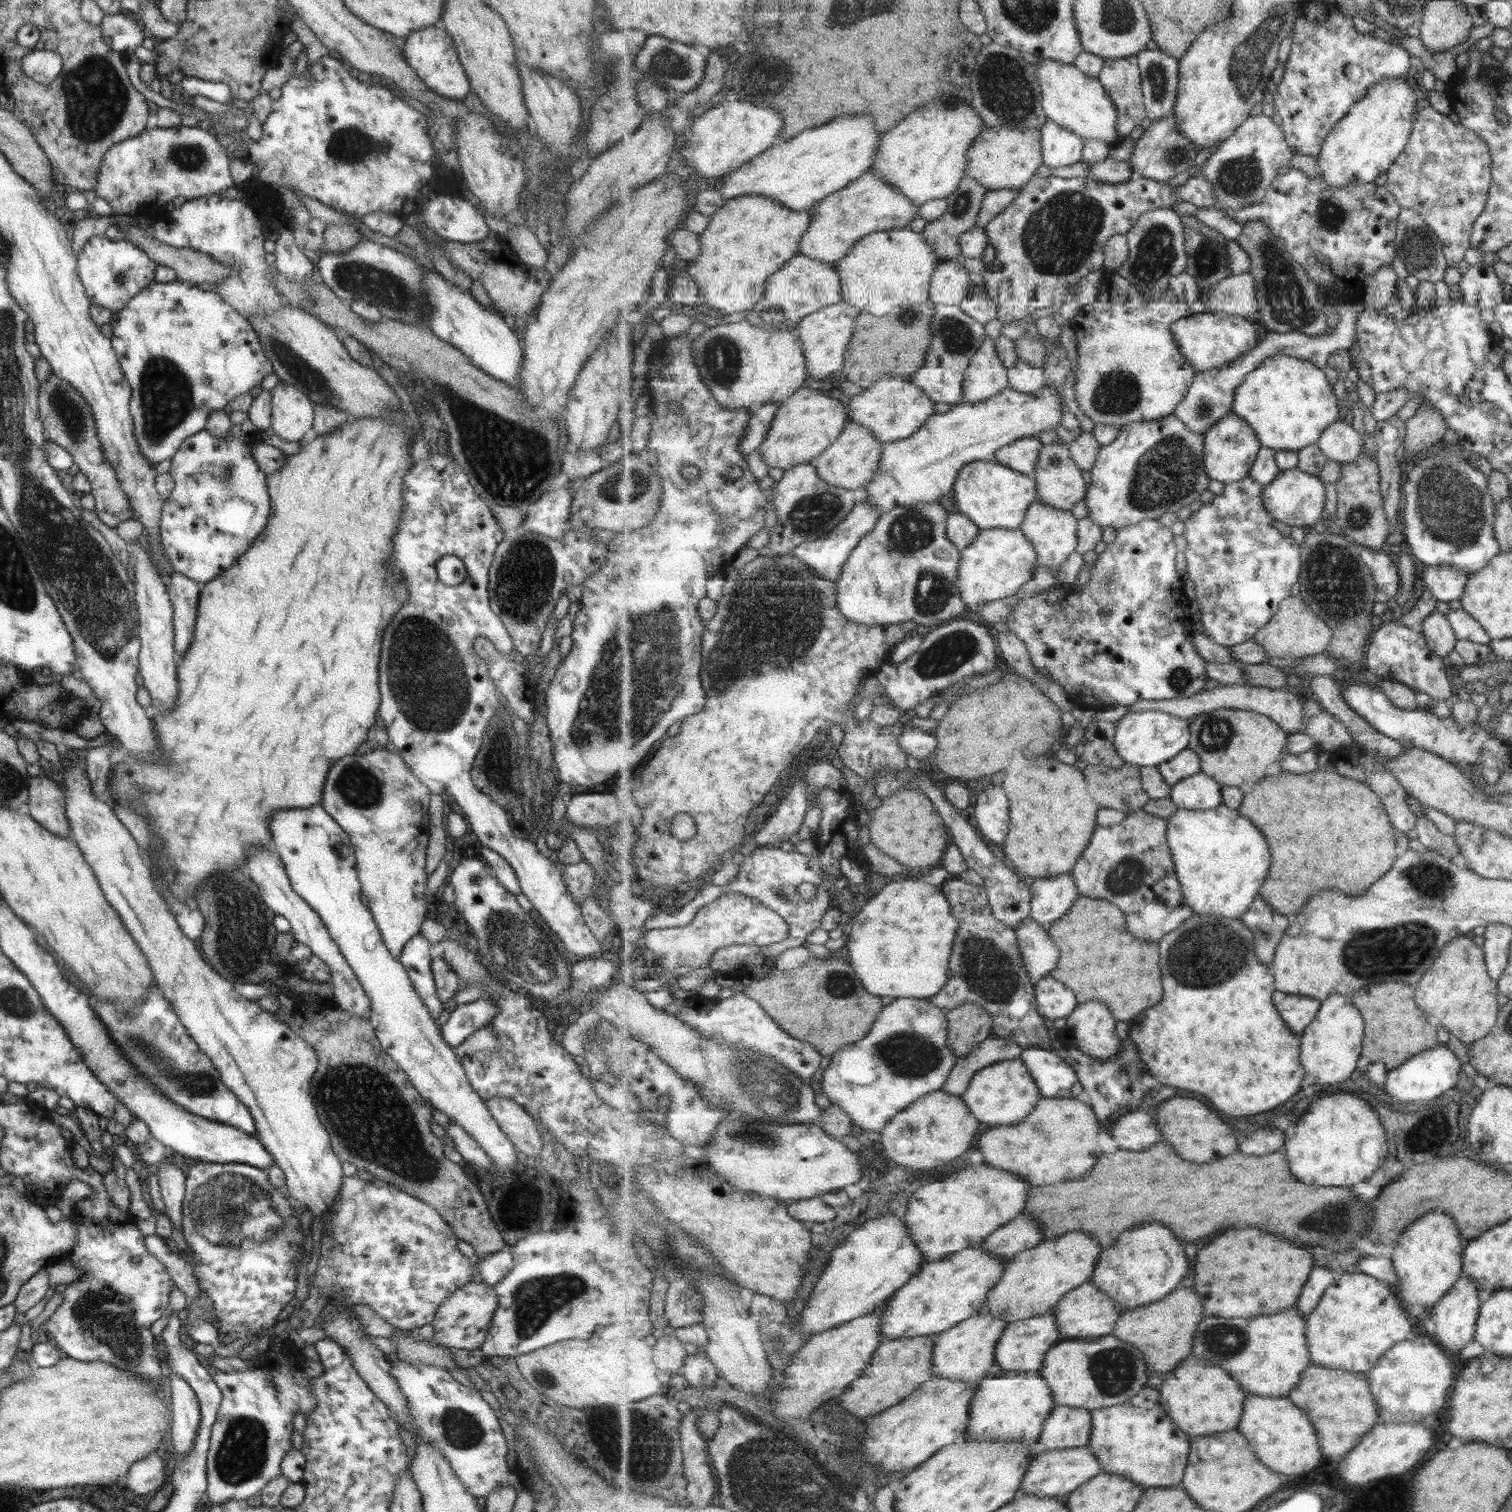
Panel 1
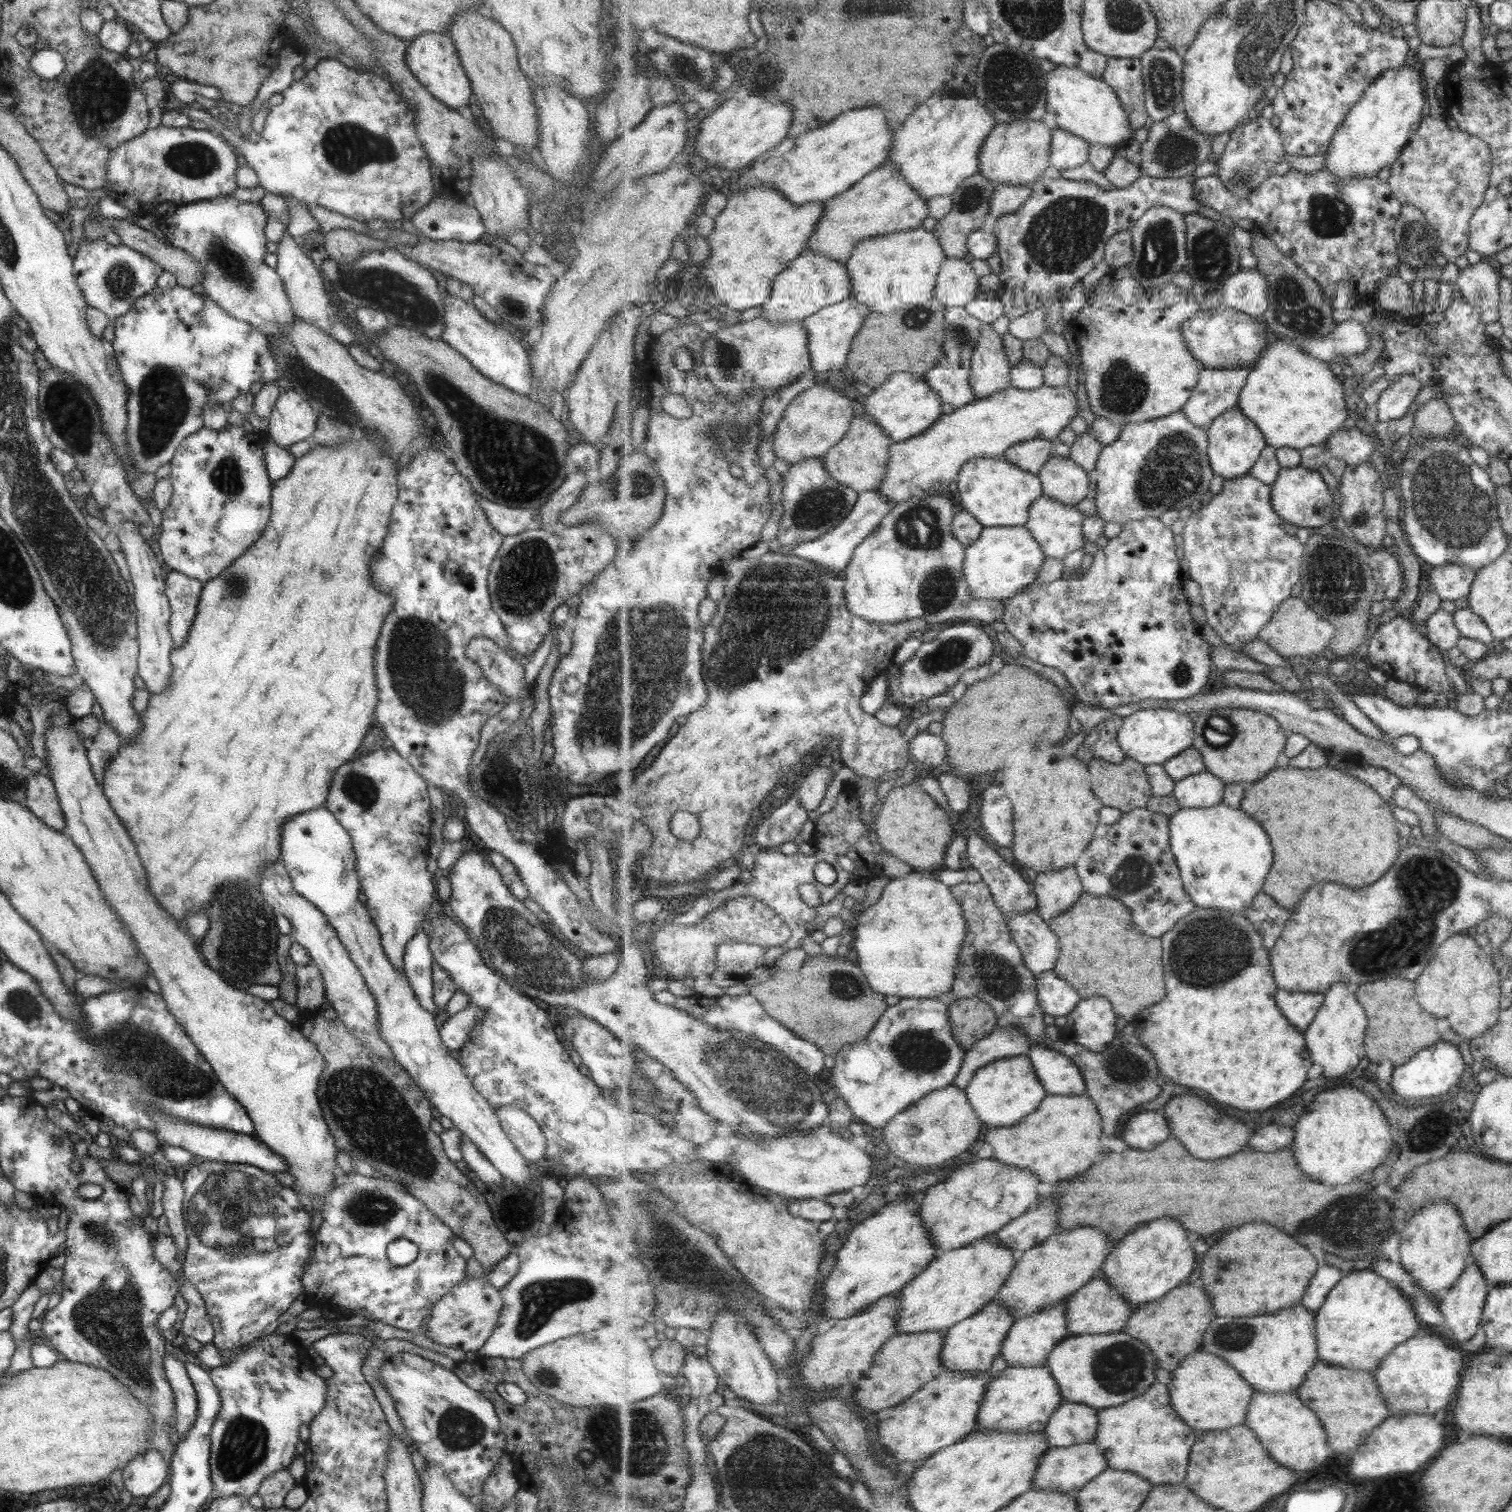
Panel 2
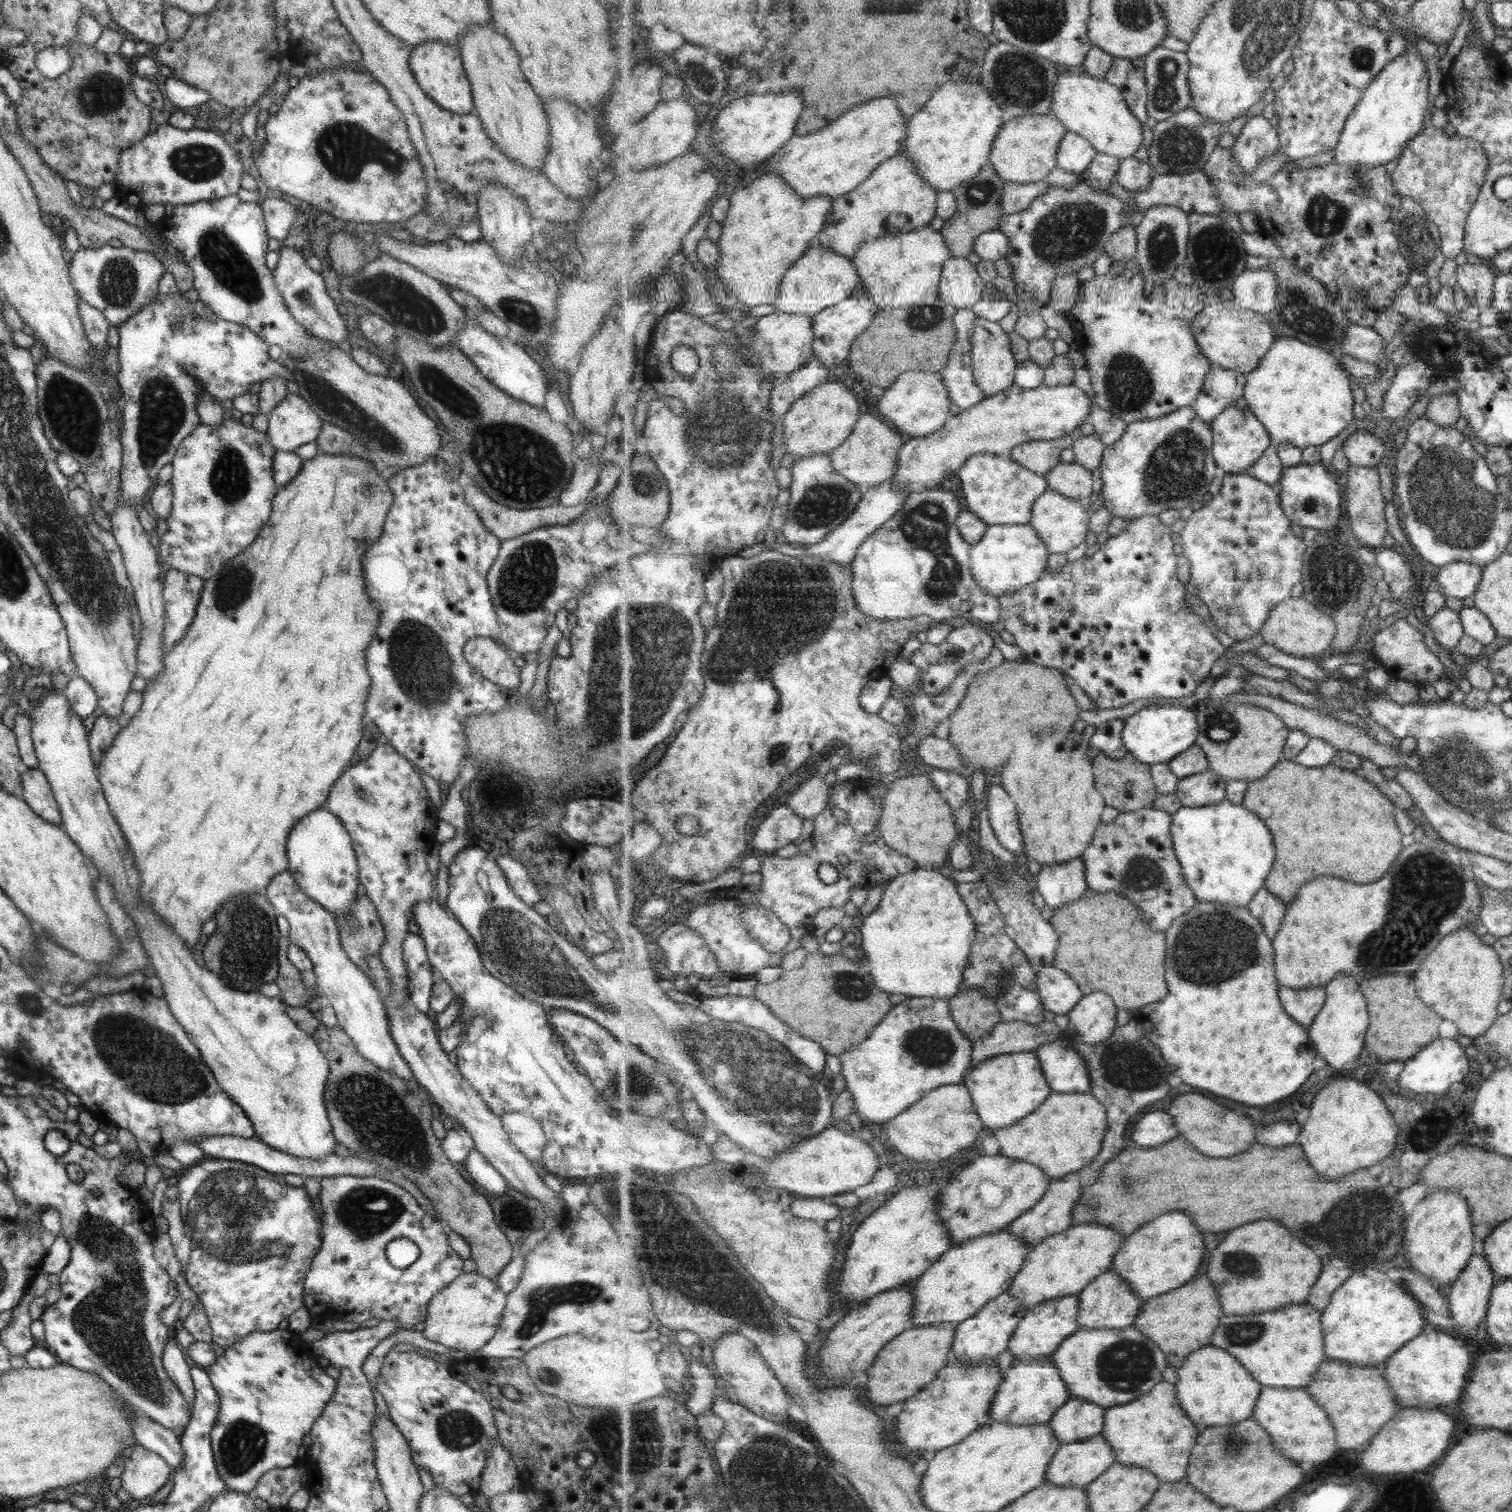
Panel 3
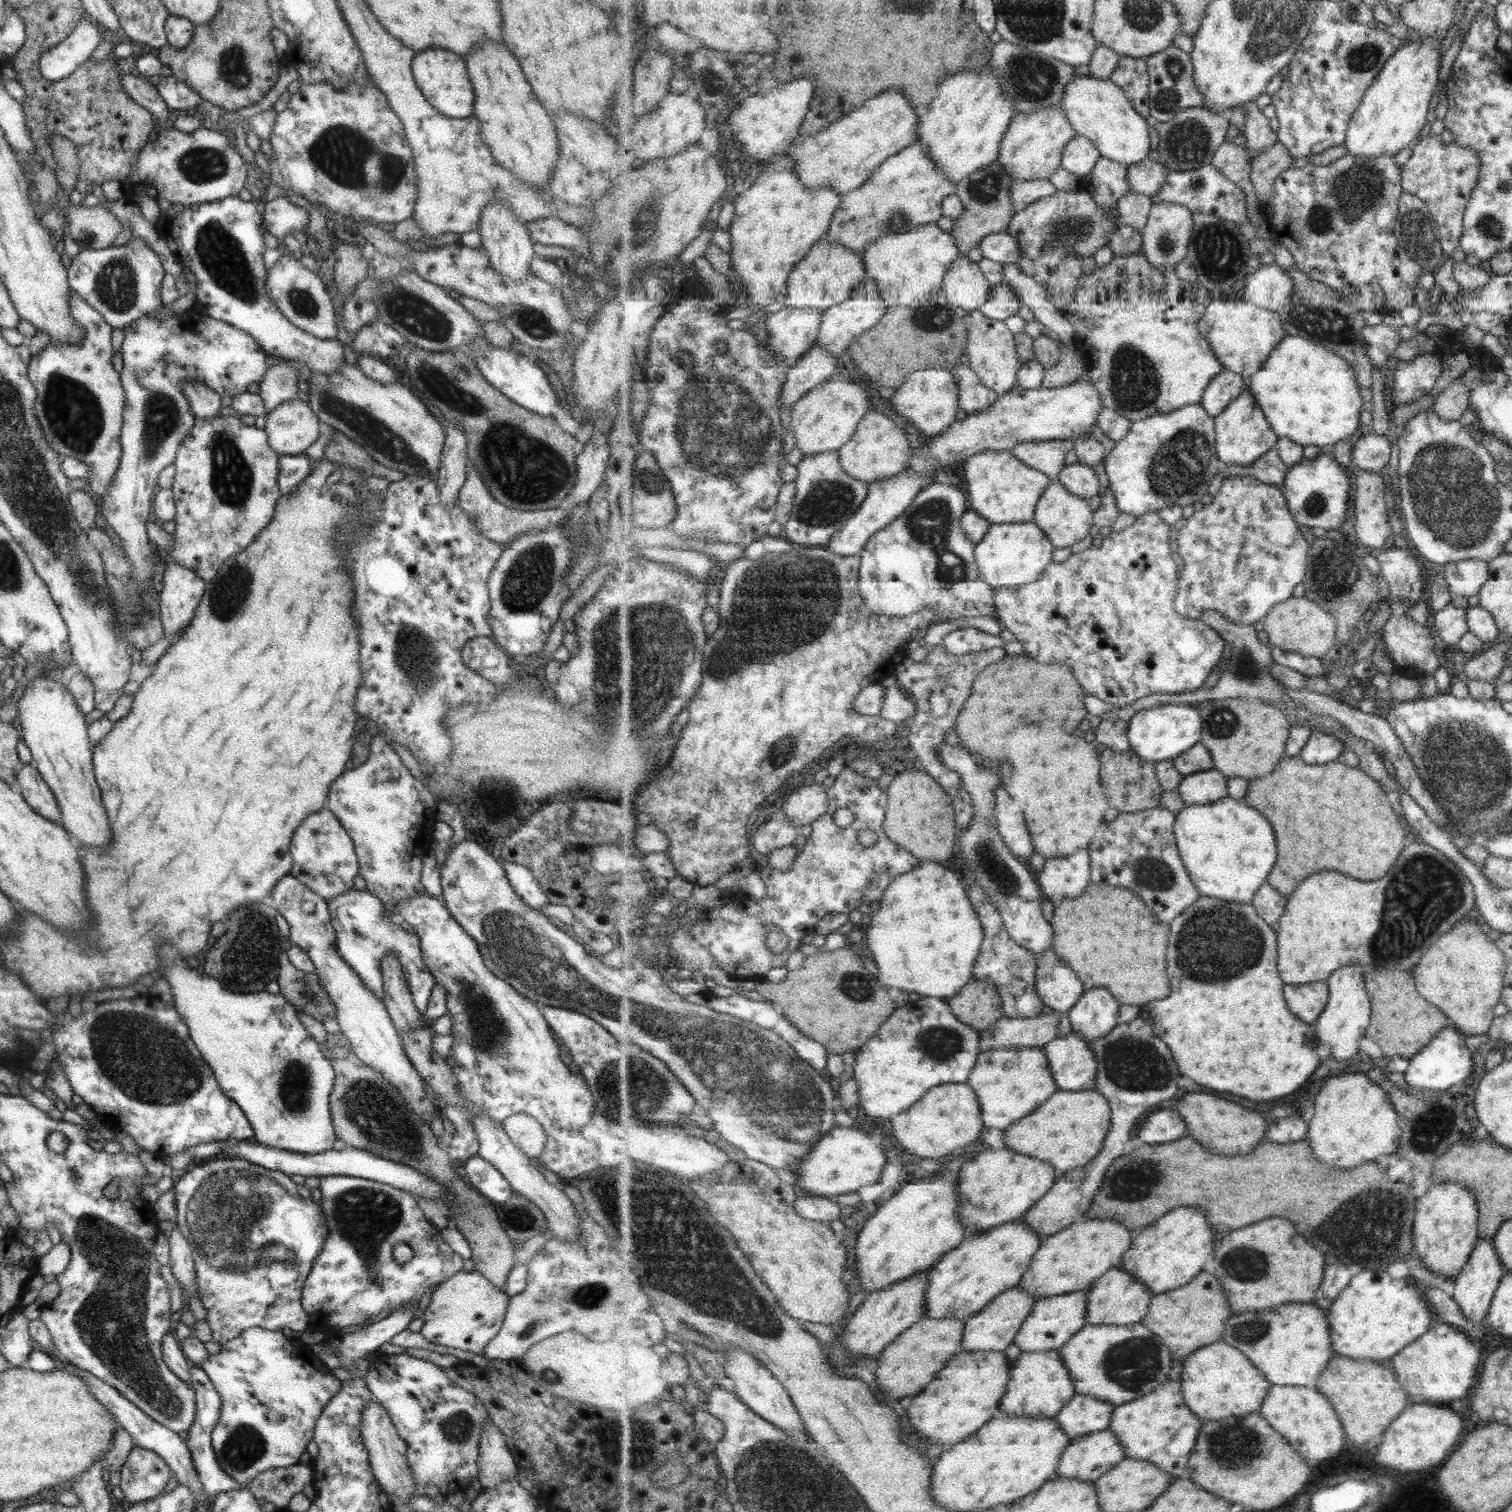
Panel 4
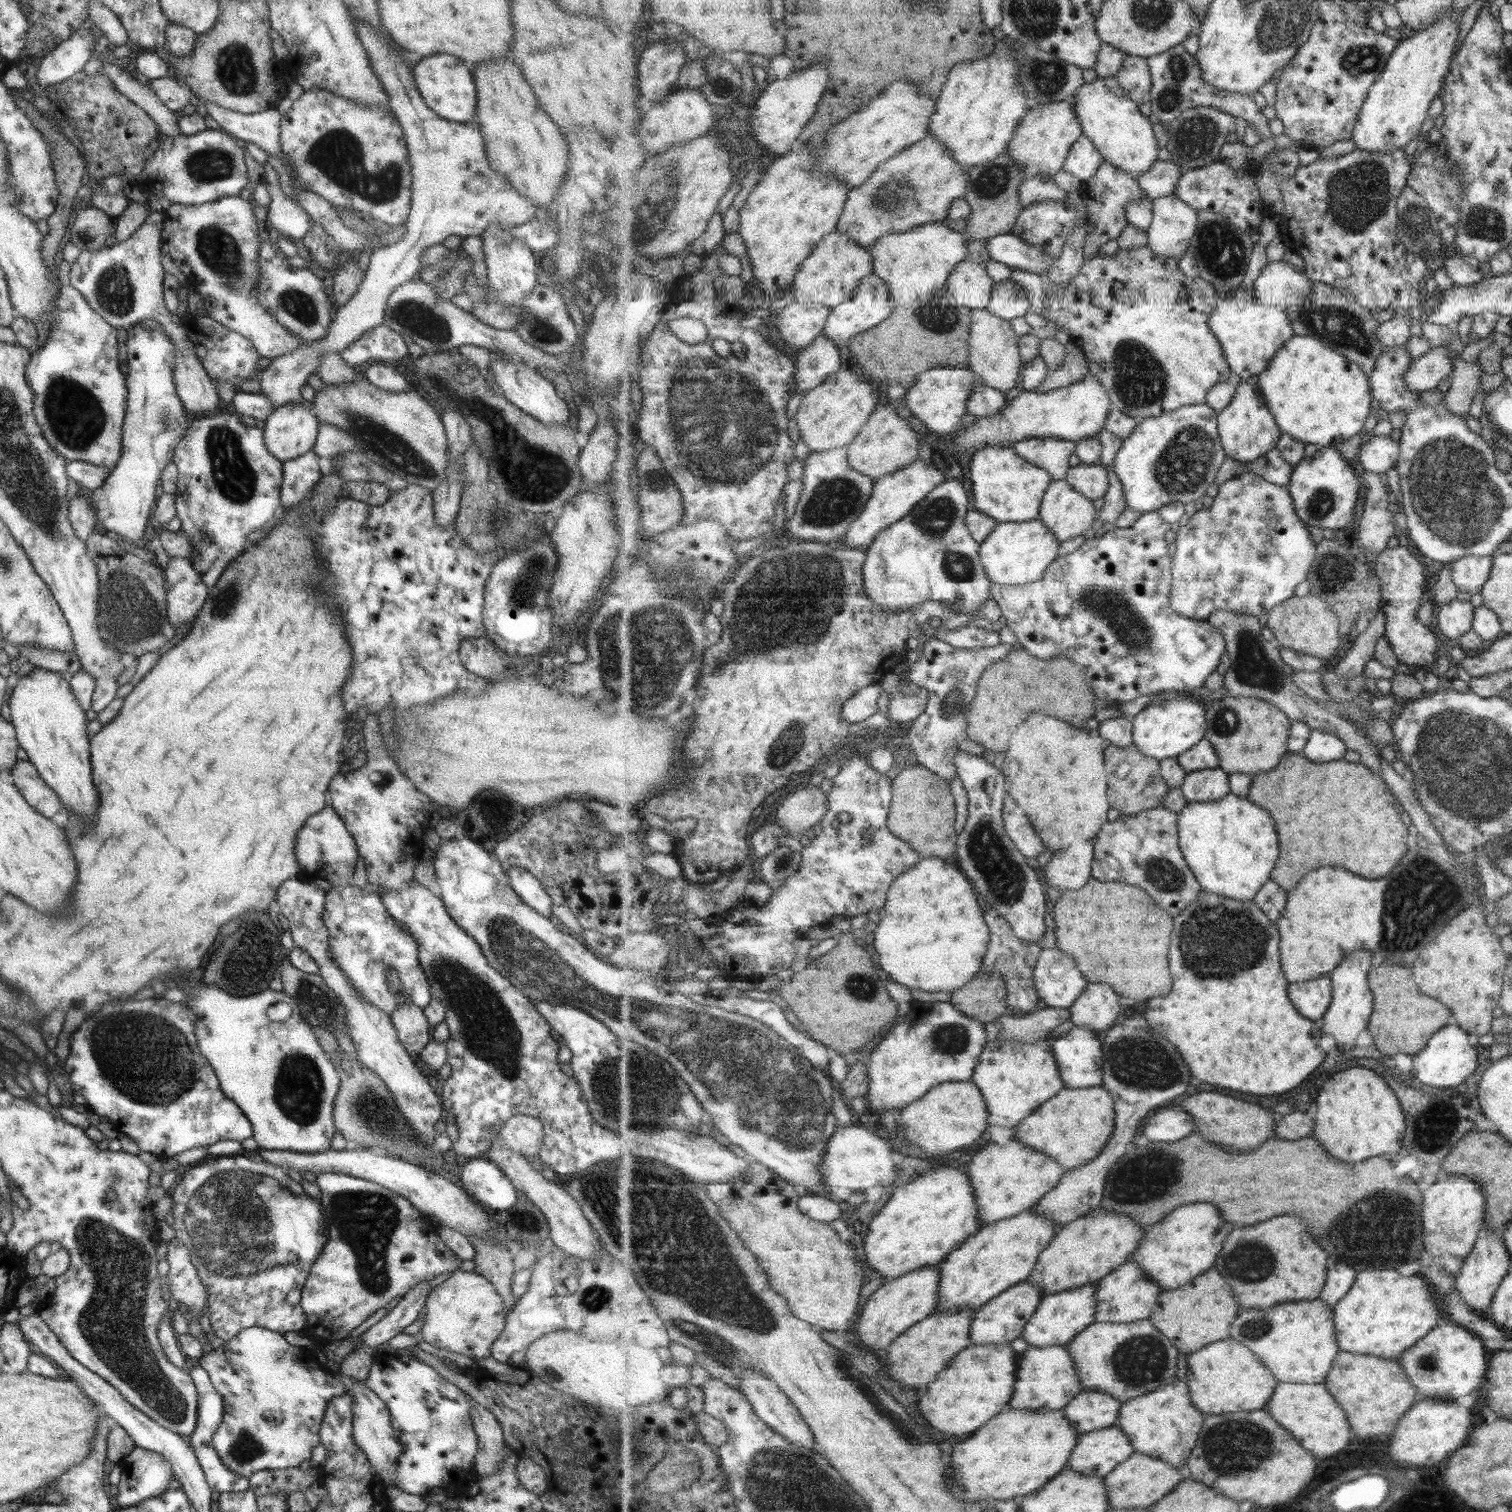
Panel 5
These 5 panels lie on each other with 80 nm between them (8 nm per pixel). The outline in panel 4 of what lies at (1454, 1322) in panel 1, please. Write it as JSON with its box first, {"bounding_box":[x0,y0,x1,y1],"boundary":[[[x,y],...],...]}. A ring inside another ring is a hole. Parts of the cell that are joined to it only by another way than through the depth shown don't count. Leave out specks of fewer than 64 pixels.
{"bounding_box":[1451,1237,1504,1324],"boundary":[[[1478,1237],[1474,1250],[1470,1252],[1465,1266],[1453,1278],[1453,1294],[1451,1299],[1459,1305],[1459,1311],[1465,1321],[1481,1324],[1486,1317],[1491,1298],[1499,1285],[1499,1279],[1504,1275],[1504,1268],[1497,1258],[1490,1240]]]}

